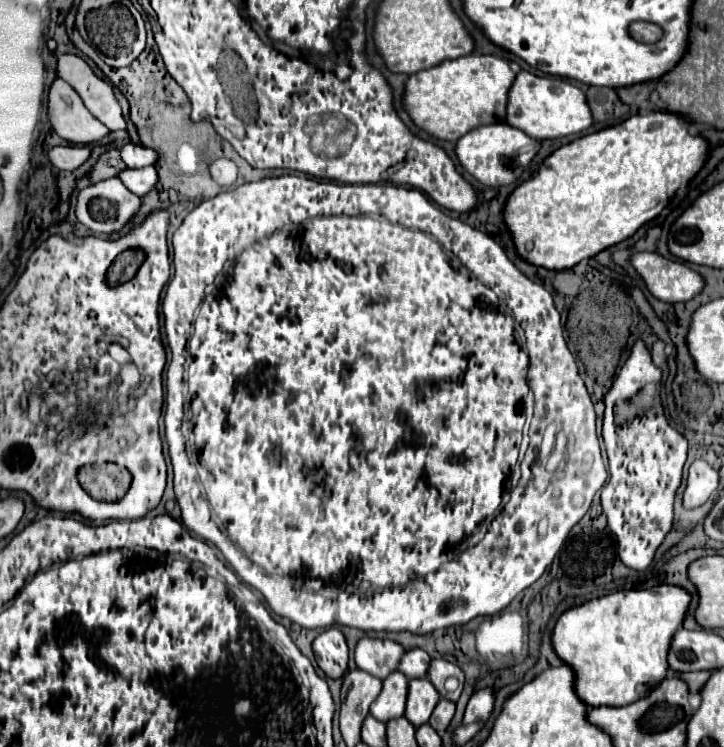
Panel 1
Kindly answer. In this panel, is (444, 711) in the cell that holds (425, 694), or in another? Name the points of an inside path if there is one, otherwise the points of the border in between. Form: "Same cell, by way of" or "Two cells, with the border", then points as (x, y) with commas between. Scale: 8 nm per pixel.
Two cells, with the border (429, 723), (429, 717), (432, 715), (433, 709), (436, 708), (437, 701), (440, 701), (441, 697)

